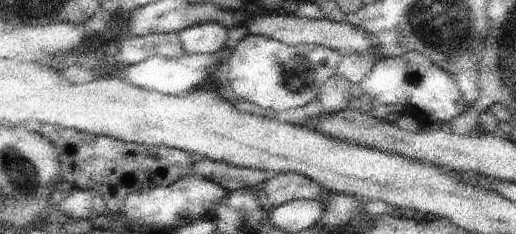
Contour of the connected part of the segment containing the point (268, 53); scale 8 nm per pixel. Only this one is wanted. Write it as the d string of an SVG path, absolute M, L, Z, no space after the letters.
M247 34L228 53L227 80L242 100L273 111L305 107L318 99L321 86L337 69L343 55L325 45L289 45L270 37Z

